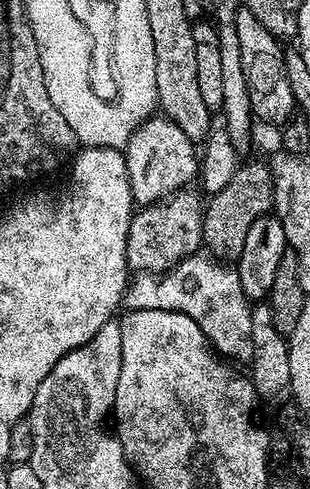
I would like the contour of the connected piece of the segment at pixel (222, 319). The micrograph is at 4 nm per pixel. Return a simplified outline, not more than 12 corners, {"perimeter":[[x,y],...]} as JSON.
{"perimeter":[[203,252],[136,273],[125,310],[194,319],[229,362],[251,362],[253,306],[231,264]]}

